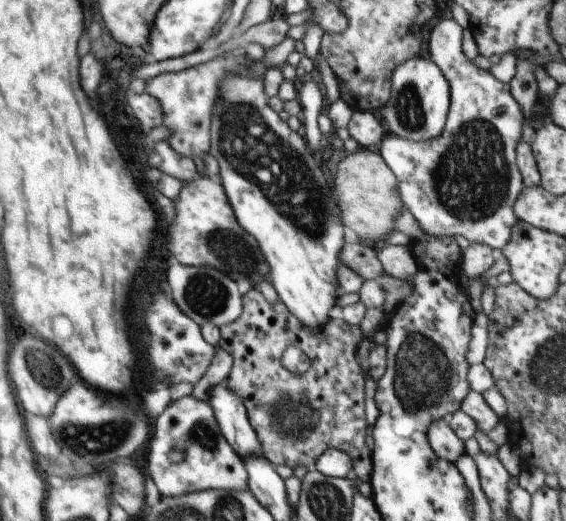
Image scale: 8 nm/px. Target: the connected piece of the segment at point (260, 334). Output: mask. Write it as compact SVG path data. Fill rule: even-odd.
M251 288L242 297L242 312L241 315L231 323L221 324L220 338L217 347L230 353L232 357L232 368L229 372L228 378L225 381L225 385L243 400L243 405L246 407L246 412L253 426L255 433L261 442L263 456L267 458L273 465L286 465L295 468L300 465L308 467L314 466L317 457L319 457L327 448L335 448L343 450L352 459L352 474L357 477L360 482L371 479L372 472L372 452L369 450L367 443L365 442L365 430L367 429L367 419L365 418L365 373L357 362L357 351L360 343L364 340L364 331L359 326L349 325L343 320L331 318L324 326L319 330L309 330L306 328L295 315L293 315L289 308L283 303L279 302L274 305L267 302L266 297L259 292L258 289ZM289 346L300 347L311 360L311 369L303 375L293 375L288 369L282 366L282 355Z

